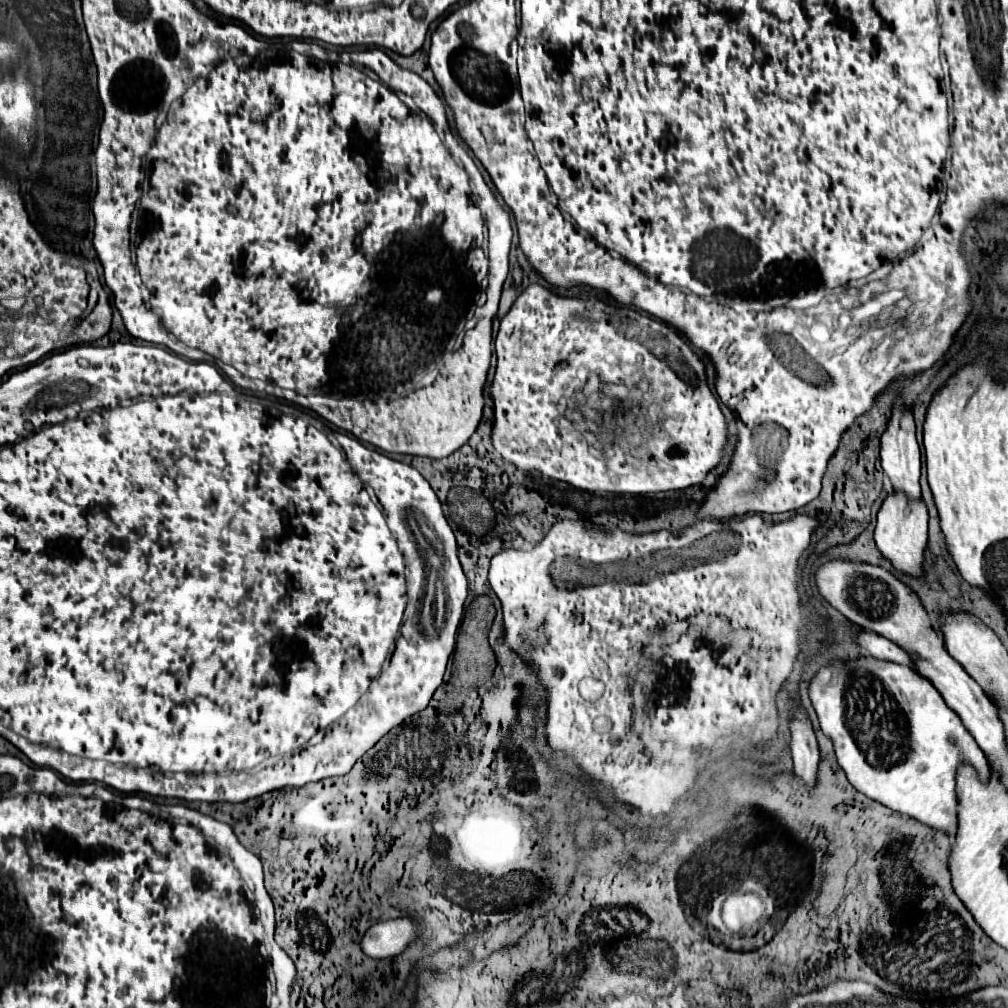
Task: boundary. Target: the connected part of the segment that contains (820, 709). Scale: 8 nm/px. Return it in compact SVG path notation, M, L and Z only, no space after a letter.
M864 656L848 666L826 666L810 682L810 700L818 714L822 732L834 742L838 764L846 772L850 784L868 798L888 806L890 810L908 814L930 828L954 834L958 826L956 776L962 764L972 766L980 782L990 780L990 764L958 714L946 706L942 694L924 676L908 666L876 660L872 656Z

